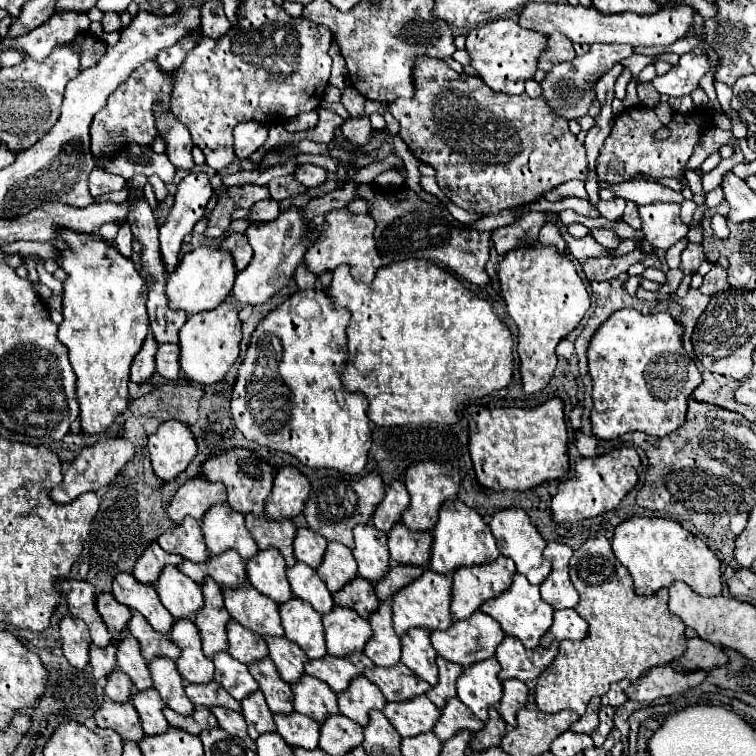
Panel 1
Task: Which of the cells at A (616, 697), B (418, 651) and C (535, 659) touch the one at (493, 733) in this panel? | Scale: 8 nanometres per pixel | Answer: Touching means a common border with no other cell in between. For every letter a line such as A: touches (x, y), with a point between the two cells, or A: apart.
A: apart
B: apart
C: apart

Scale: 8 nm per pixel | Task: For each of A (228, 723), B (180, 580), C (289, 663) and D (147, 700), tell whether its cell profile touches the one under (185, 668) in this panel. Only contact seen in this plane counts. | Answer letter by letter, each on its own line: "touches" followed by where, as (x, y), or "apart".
A: apart
B: touches (184, 617)
C: apart
D: apart

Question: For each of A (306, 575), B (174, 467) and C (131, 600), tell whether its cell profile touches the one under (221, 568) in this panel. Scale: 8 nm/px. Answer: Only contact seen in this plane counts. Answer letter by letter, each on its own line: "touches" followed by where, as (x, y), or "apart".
A: apart
B: apart
C: apart

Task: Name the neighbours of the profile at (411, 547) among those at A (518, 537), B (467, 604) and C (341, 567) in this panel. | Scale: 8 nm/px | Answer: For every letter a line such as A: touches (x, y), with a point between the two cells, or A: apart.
A: apart
B: apart
C: apart

